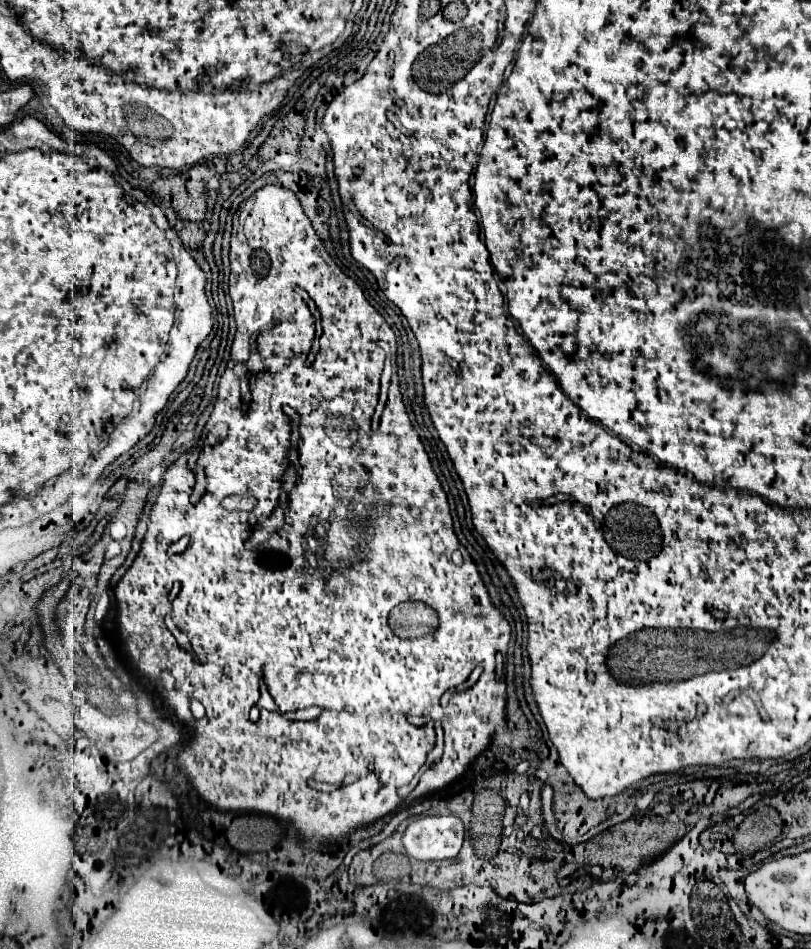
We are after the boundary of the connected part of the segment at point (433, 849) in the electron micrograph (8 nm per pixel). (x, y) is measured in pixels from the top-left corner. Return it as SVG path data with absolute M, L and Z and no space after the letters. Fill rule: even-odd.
M420 816L402 836L406 854L416 860L456 858L464 840L464 824L458 816Z

